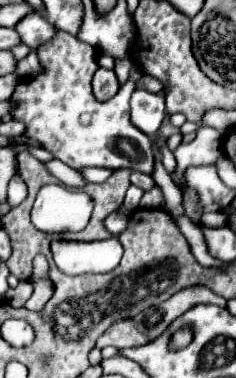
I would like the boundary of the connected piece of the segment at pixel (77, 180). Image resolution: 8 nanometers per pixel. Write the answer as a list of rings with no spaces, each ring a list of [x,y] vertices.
[[[56,158],[50,160],[50,162],[44,162],[44,164],[46,164],[46,168],[50,170],[50,174],[56,176],[64,186],[70,186],[70,188],[84,188],[84,186],[88,184],[80,172],[72,170],[70,166],[66,166],[64,162],[60,162],[60,160],[56,160]]]

